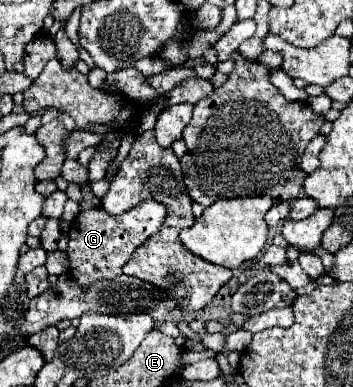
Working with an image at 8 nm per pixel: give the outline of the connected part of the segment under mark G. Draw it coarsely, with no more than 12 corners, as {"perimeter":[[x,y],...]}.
{"perimeter":[[164,205],[80,211],[66,251],[82,287],[116,279],[160,229]]}

